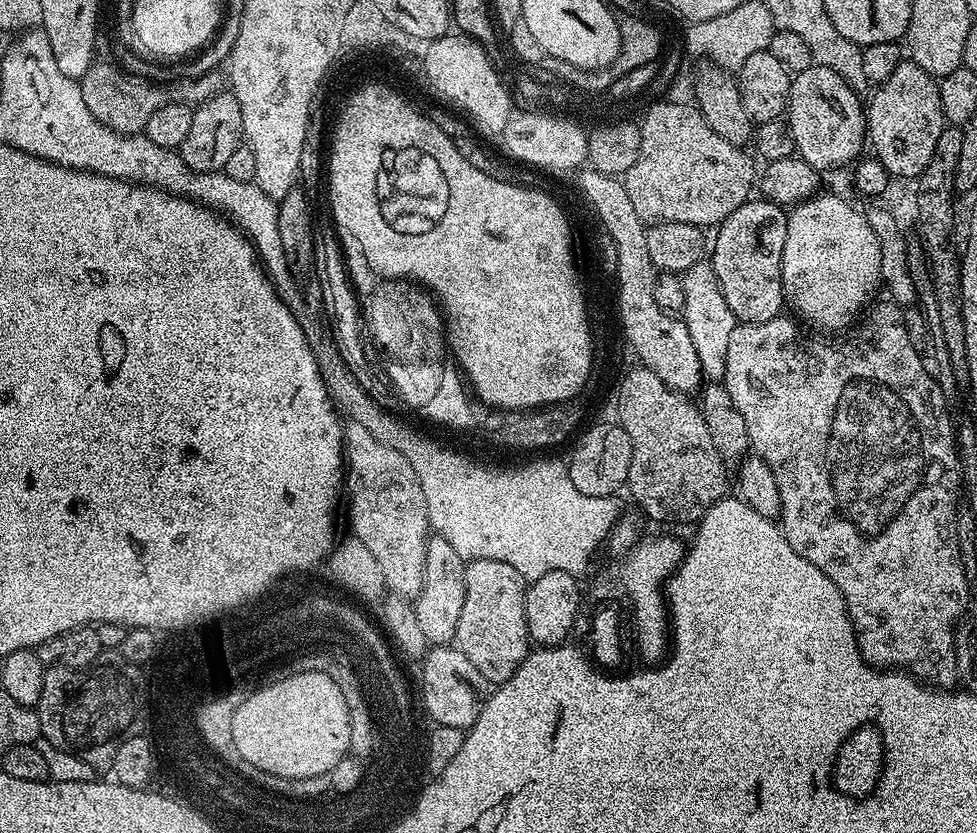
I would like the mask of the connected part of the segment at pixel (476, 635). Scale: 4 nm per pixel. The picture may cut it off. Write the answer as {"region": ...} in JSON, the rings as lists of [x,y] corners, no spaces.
{"region":[[[494,558],[469,560],[464,566],[466,598],[462,598],[462,614],[458,617],[455,647],[470,658],[478,674],[492,686],[505,684],[520,668],[530,651],[526,626],[526,581],[514,566]]]}

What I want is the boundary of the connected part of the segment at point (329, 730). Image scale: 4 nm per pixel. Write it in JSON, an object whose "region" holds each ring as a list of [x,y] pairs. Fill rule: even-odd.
{"region":[[[293,671],[273,679],[273,684],[257,687],[241,702],[237,710],[240,716],[234,721],[234,743],[240,744],[240,752],[260,768],[272,768],[284,776],[312,776],[312,772],[324,772],[348,744],[348,716],[344,716],[346,698],[338,690],[338,682],[324,672]]]}

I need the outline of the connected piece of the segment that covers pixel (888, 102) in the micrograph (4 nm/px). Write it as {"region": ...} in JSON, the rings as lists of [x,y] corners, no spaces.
{"region":[[[910,58],[901,59],[900,64],[894,69],[894,74],[886,78],[875,89],[872,101],[866,104],[866,140],[873,148],[875,159],[886,166],[889,177],[902,180],[916,180],[926,170],[930,158],[934,158],[934,146],[938,146],[938,138],[946,127],[942,114],[942,98],[937,77],[926,74],[922,66],[918,66]]]}

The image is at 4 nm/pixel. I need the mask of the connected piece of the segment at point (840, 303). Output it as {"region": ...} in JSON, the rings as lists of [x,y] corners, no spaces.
{"region":[[[817,194],[801,199],[787,213],[787,218],[786,246],[782,246],[780,267],[787,307],[793,313],[800,308],[800,276],[806,276],[808,282],[818,282],[818,304],[822,304],[822,308],[826,306],[828,296],[828,314],[822,312],[819,331],[824,334],[843,333],[851,329],[854,321],[850,318],[850,278],[882,282],[882,250],[878,246],[878,238],[874,238],[874,230],[870,230],[867,215],[840,196]]]}

